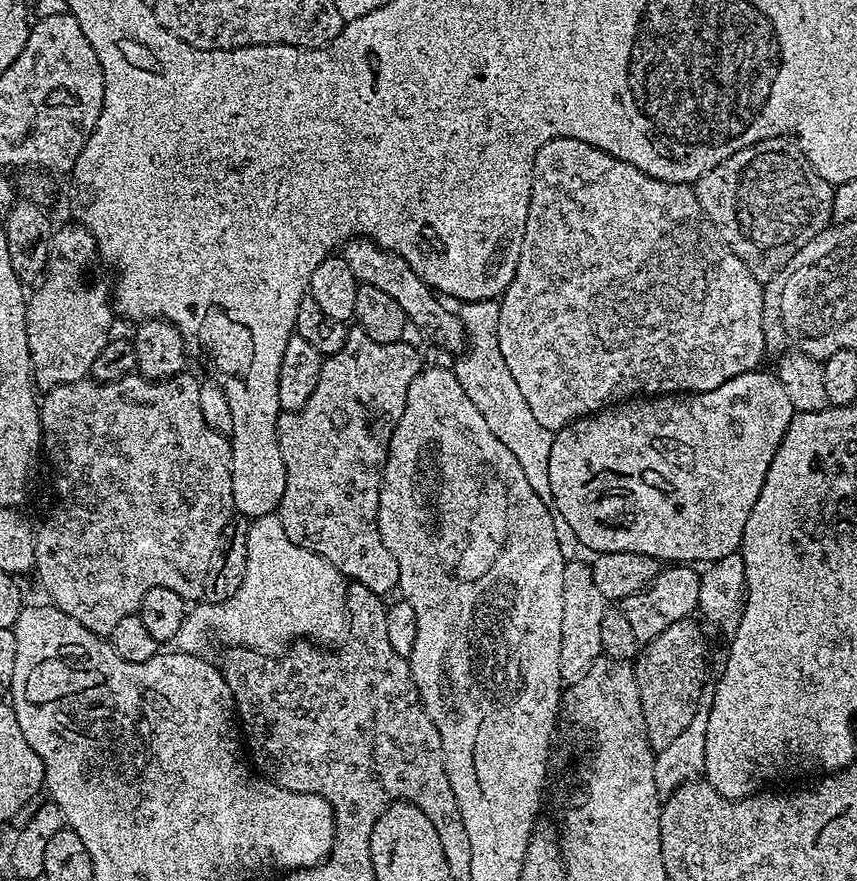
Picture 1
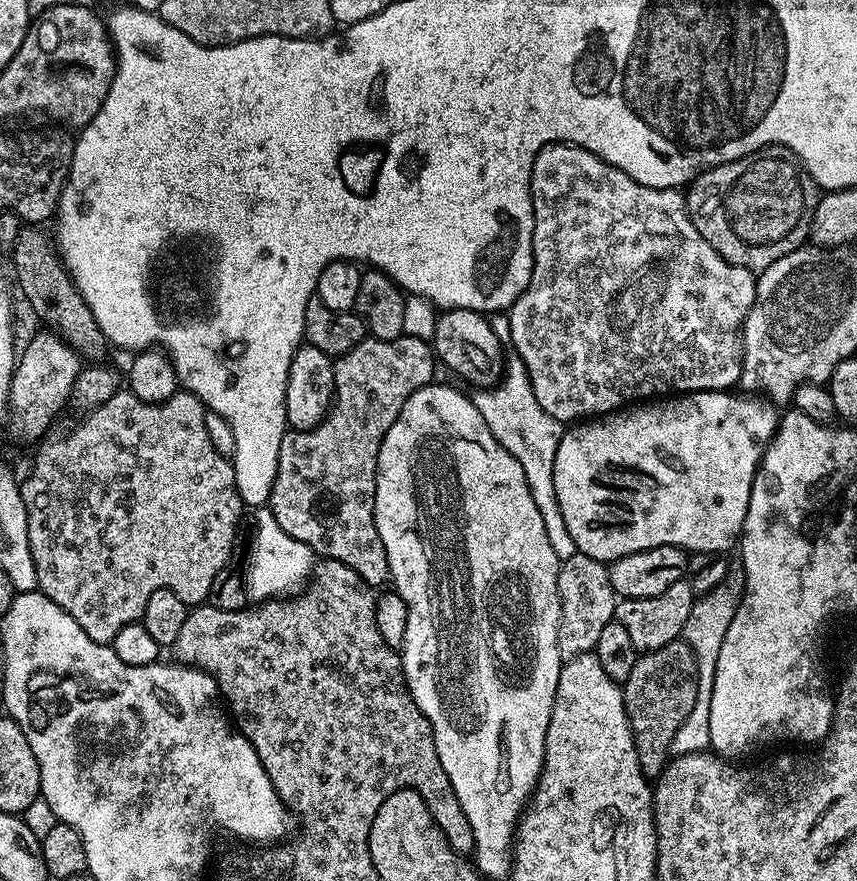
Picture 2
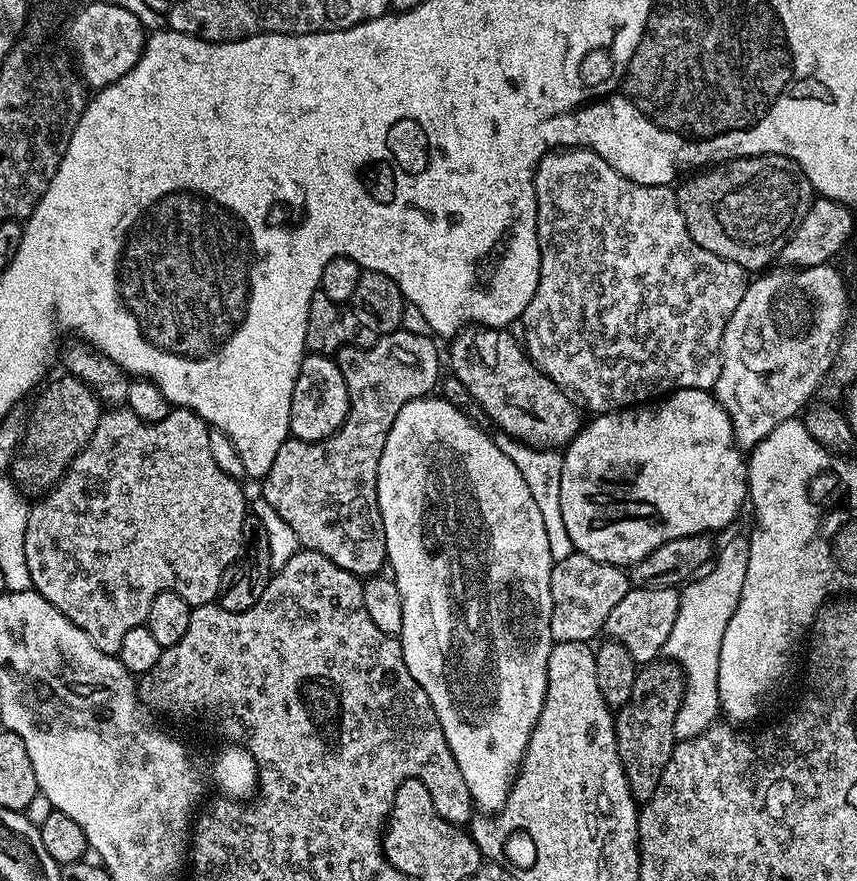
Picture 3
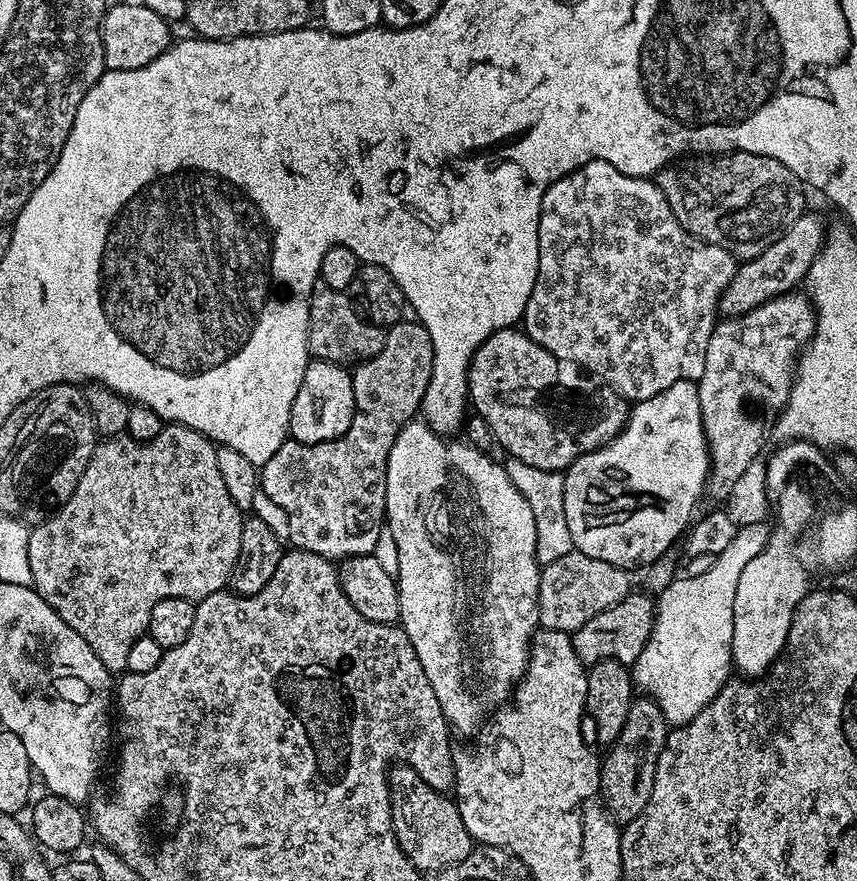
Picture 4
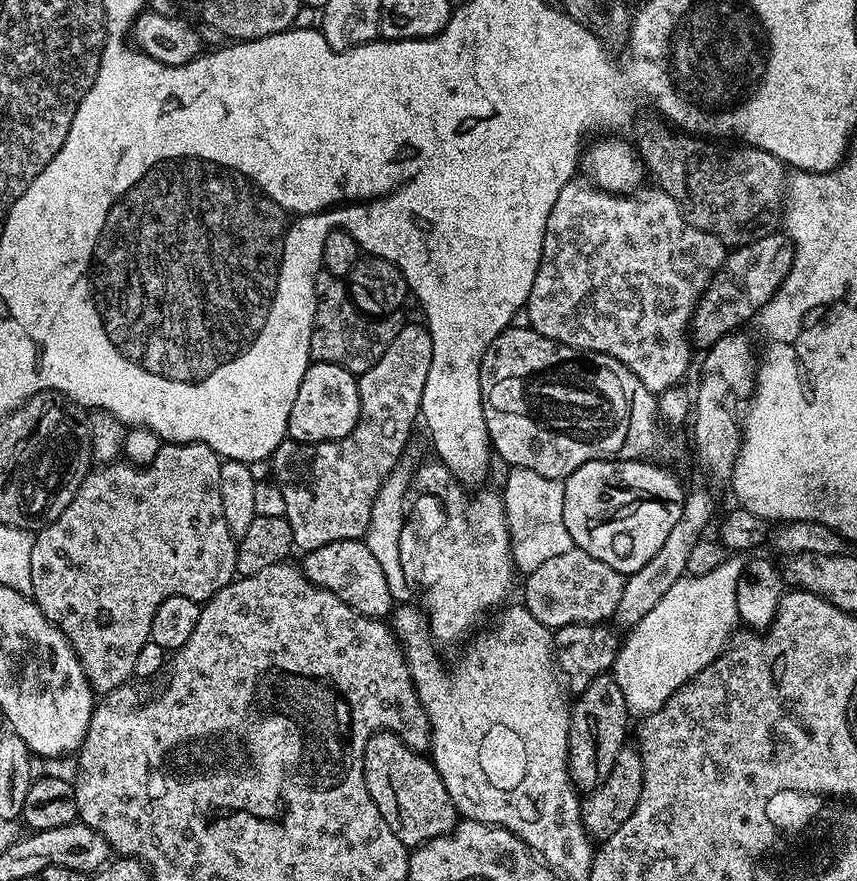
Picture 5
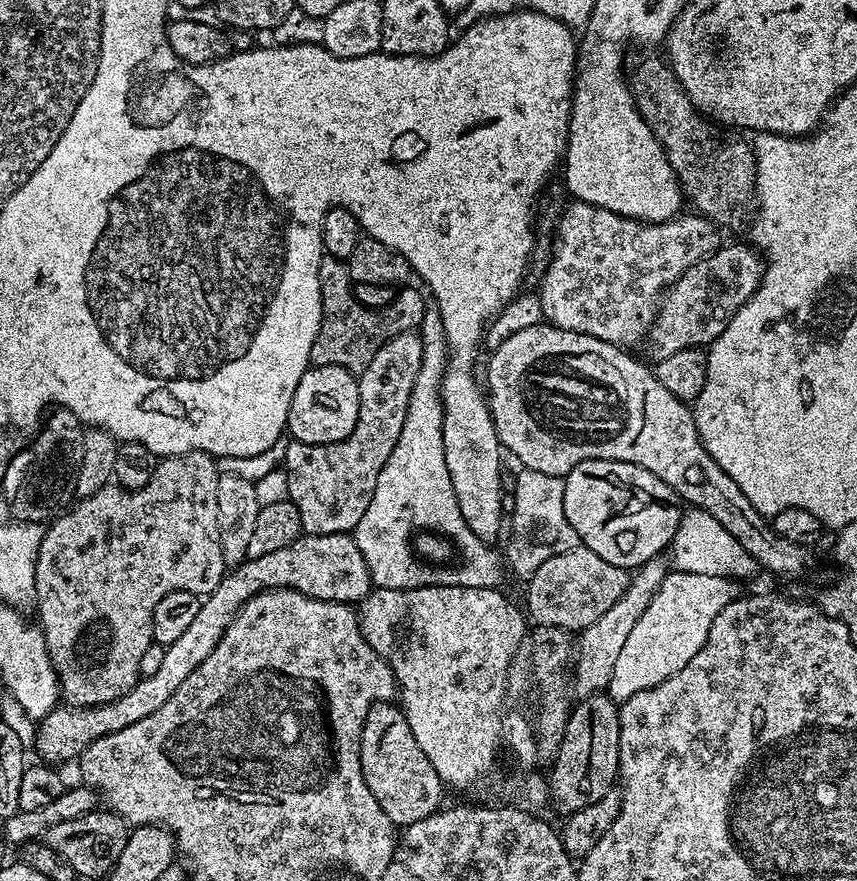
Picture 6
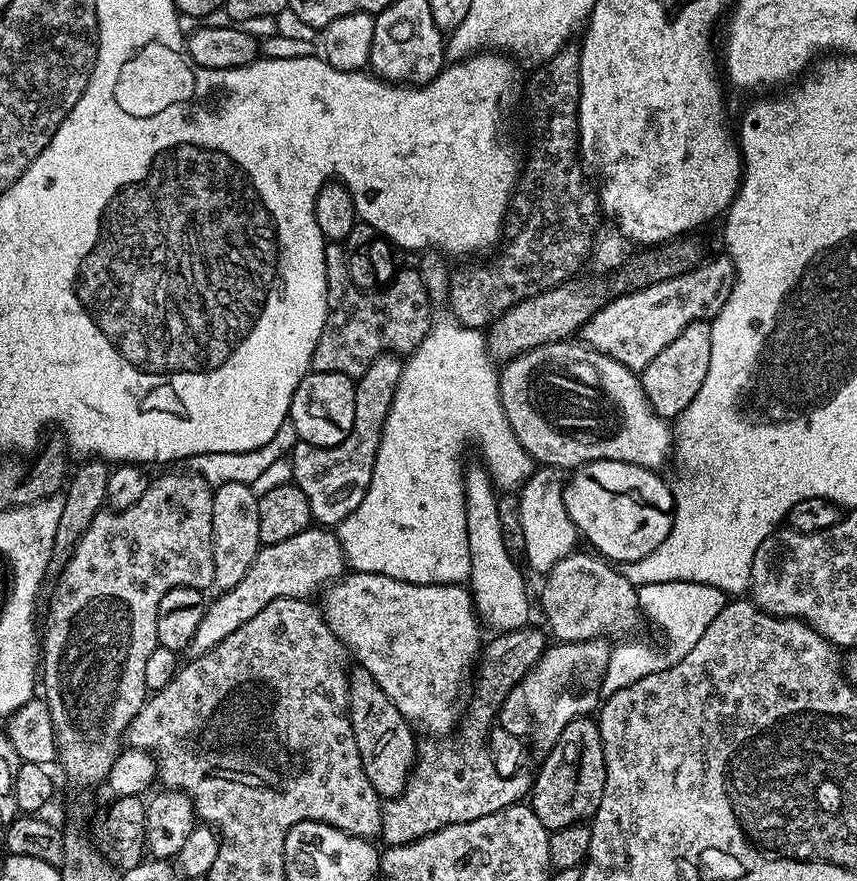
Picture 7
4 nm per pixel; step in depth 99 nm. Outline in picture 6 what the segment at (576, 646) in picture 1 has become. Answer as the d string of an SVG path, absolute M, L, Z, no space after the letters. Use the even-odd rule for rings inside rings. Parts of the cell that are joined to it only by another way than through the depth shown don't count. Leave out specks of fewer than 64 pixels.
M581 546L566 550L566 554L554 554L554 558L542 562L526 582L527 615L531 619L533 616L536 624L563 628L569 634L579 633L586 626L598 622L598 618L602 618L602 614L622 598L629 579L629 569L610 566L606 558L598 558L598 554L589 548Z

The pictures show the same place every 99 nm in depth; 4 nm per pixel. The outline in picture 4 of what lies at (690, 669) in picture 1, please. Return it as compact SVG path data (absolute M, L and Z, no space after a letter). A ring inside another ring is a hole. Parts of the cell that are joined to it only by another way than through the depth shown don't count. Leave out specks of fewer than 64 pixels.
M651 698L633 699L626 722L616 741L605 751L608 753L603 753L600 766L600 798L617 825L629 824L646 810L646 802L650 802L650 794L654 794L654 770L669 731L662 710Z

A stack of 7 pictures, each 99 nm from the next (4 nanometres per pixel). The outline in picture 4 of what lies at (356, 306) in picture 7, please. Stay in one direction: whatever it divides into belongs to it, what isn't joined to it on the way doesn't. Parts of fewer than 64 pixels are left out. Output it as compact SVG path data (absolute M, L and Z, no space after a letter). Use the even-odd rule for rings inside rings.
M317 280L308 298L308 350L315 359L341 366L355 366L382 350L386 332L360 315L348 292L335 292Z

